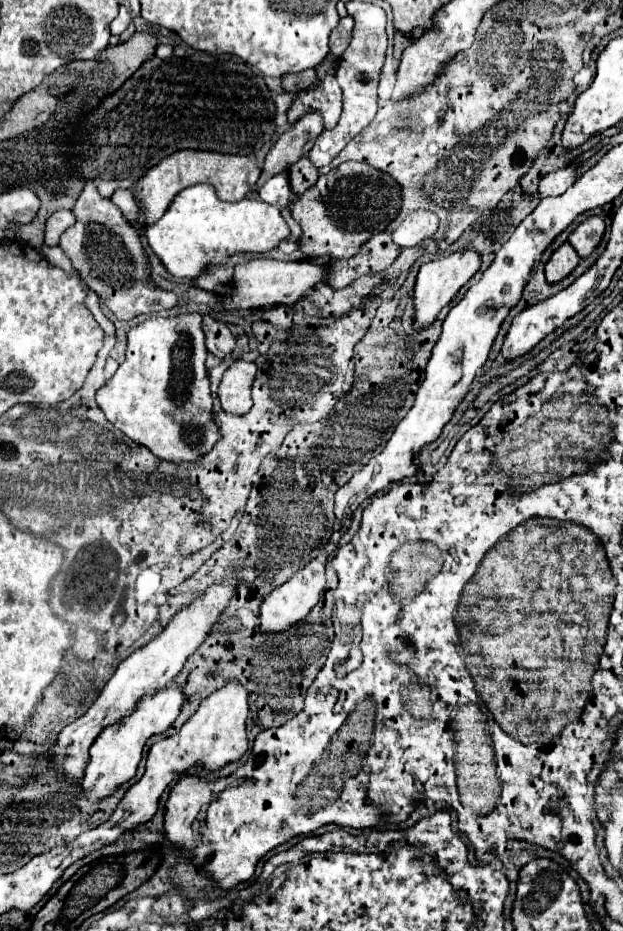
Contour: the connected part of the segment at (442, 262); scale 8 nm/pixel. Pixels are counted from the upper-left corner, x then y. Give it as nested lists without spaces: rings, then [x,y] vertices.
[[[470,248],[454,252],[448,258],[438,258],[434,262],[422,264],[418,278],[416,278],[416,286],[414,286],[414,330],[428,328],[436,320],[440,310],[452,298],[456,298],[460,288],[478,272],[478,268],[480,268],[480,258]]]

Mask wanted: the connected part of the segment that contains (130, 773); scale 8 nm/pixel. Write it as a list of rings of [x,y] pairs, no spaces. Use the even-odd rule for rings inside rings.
[[[168,684],[158,694],[154,694],[154,698],[146,698],[146,702],[140,702],[138,710],[134,710],[134,714],[130,714],[126,722],[120,722],[118,726],[110,726],[110,730],[104,730],[96,738],[96,742],[90,748],[90,762],[86,764],[82,778],[82,794],[90,802],[98,802],[112,796],[122,784],[134,778],[146,740],[170,728],[170,724],[176,720],[180,712],[182,700],[184,700],[182,688],[176,684]]]

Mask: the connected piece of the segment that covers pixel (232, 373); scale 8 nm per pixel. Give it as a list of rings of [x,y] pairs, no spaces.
[[[236,360],[224,374],[220,382],[220,402],[222,408],[230,414],[246,414],[252,408],[252,396],[250,388],[254,382],[254,376],[258,372],[258,366],[254,362]]]

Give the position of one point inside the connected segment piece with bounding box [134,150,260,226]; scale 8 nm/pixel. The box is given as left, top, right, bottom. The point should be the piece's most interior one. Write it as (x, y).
(233, 177)

